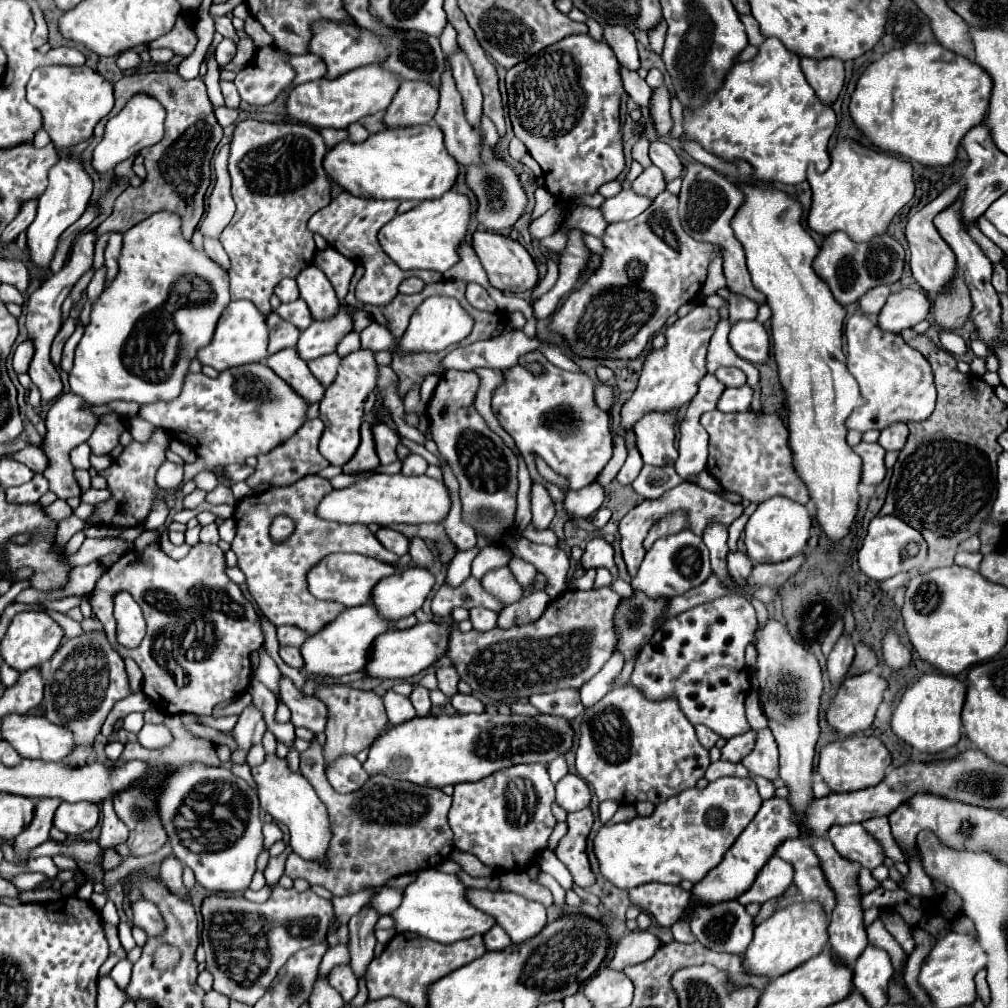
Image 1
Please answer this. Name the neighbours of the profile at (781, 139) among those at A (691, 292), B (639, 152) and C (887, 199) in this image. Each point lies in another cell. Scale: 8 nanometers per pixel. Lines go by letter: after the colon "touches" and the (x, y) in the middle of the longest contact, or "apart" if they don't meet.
A: apart
B: apart
C: touches (817, 170)

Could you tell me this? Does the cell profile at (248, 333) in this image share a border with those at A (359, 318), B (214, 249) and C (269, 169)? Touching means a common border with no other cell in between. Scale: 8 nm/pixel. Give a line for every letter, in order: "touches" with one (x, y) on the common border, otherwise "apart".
A: apart
B: apart
C: touches (252, 304)

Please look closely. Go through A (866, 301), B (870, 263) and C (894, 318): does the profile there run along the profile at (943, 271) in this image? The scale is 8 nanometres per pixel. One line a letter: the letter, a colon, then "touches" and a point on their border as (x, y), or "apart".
A: apart
B: touches (907, 258)
C: touches (924, 292)

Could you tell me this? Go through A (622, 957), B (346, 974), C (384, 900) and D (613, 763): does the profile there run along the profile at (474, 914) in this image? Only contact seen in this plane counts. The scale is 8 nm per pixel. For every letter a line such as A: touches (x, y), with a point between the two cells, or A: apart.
A: apart
B: apart
C: touches (399, 904)
D: apart

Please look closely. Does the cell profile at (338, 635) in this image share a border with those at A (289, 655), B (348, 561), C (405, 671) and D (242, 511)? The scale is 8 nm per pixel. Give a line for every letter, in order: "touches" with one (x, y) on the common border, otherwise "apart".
A: touches (302, 659)
B: touches (356, 606)
C: touches (373, 644)
D: touches (328, 622)

